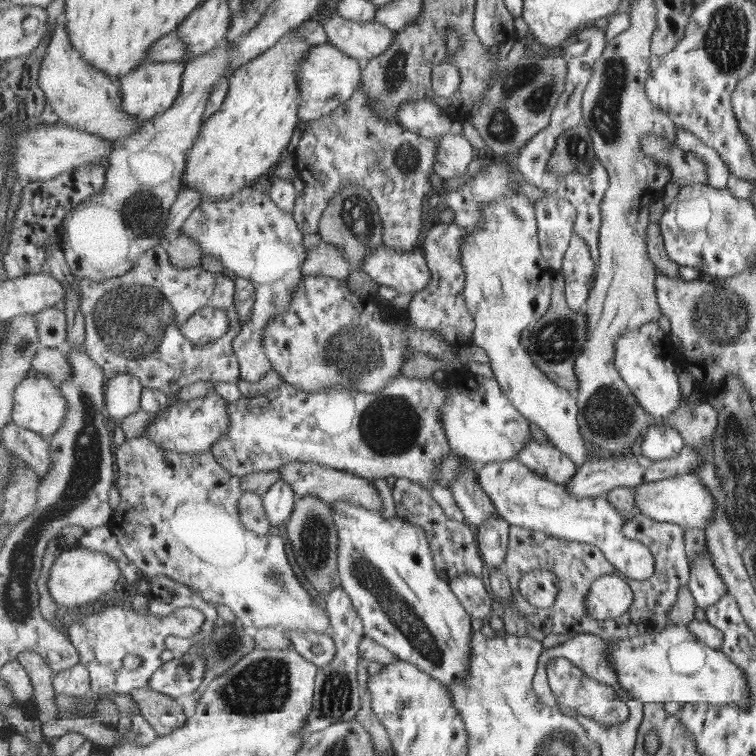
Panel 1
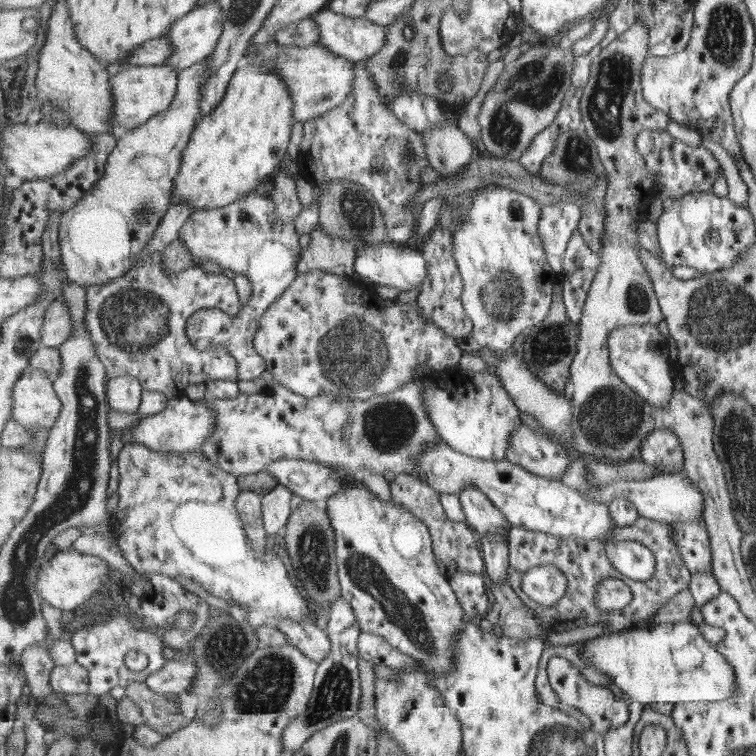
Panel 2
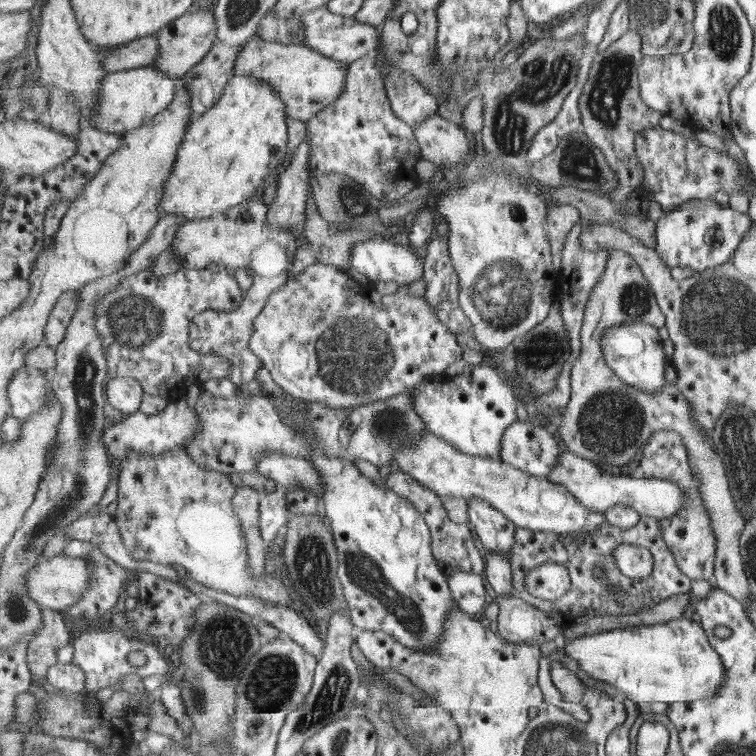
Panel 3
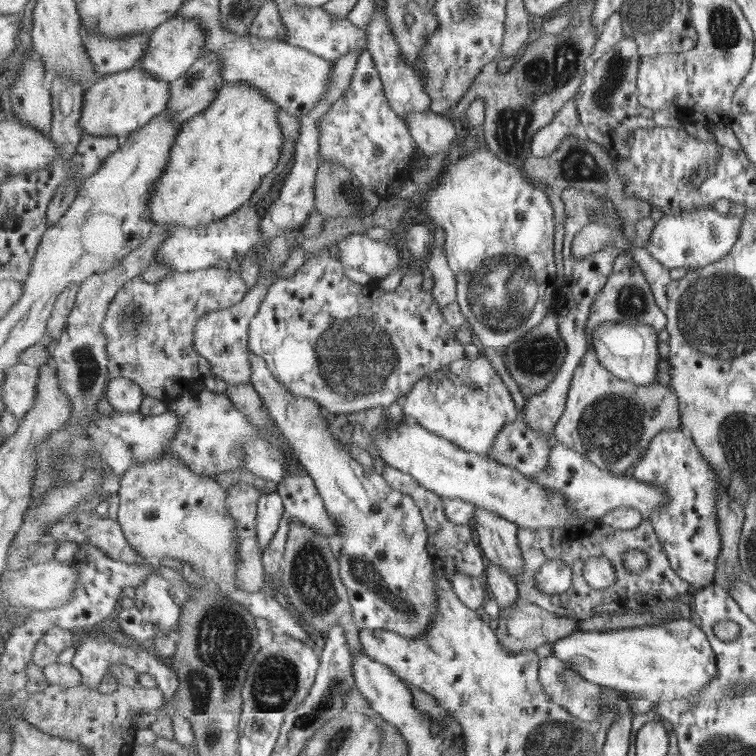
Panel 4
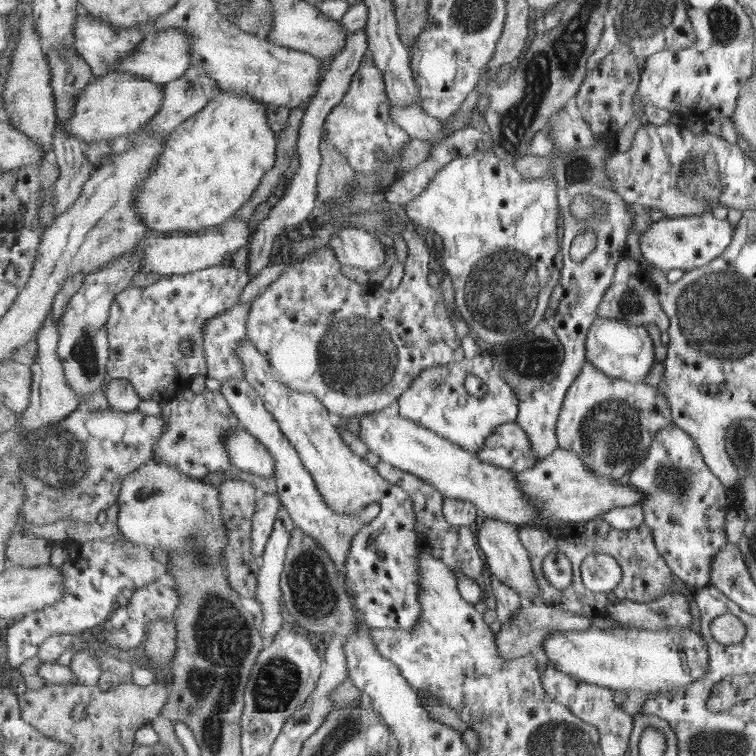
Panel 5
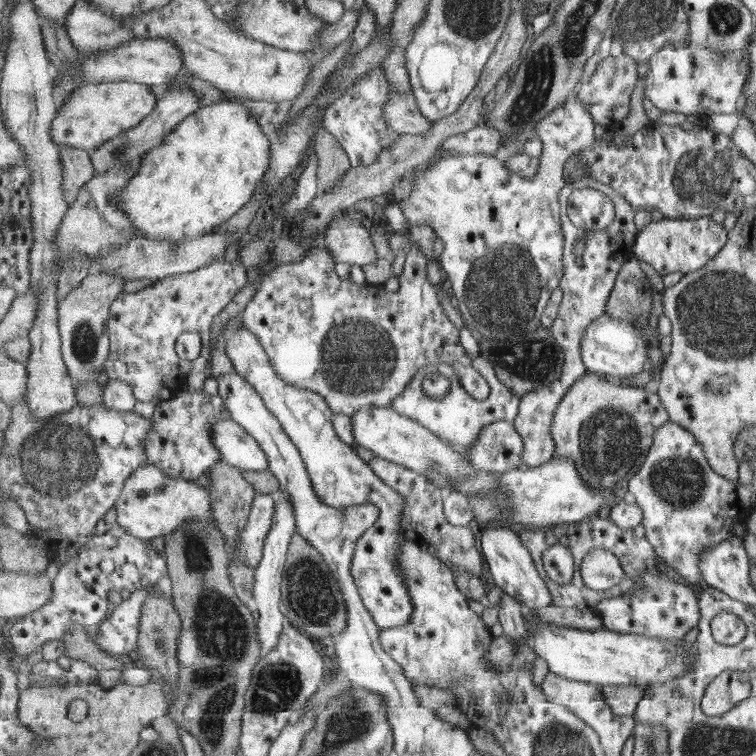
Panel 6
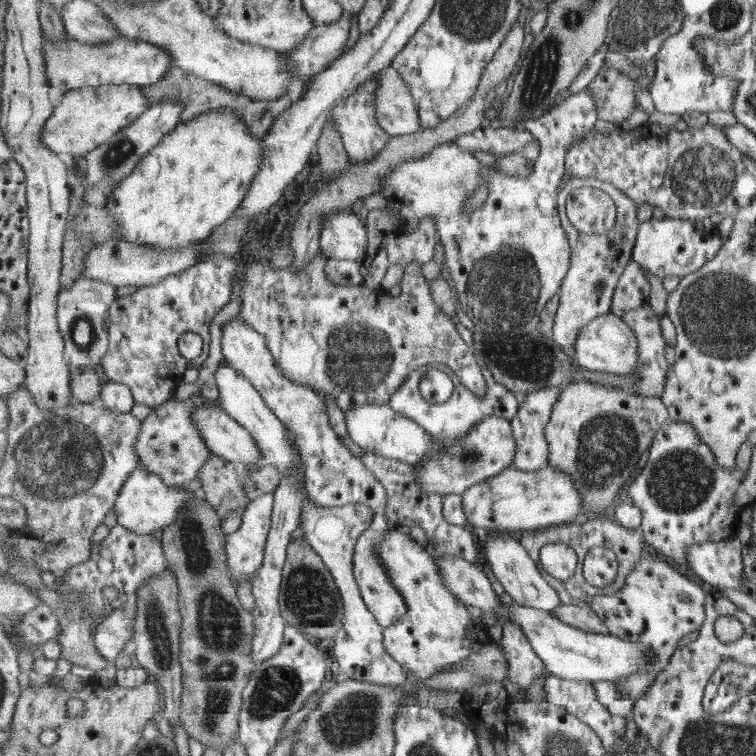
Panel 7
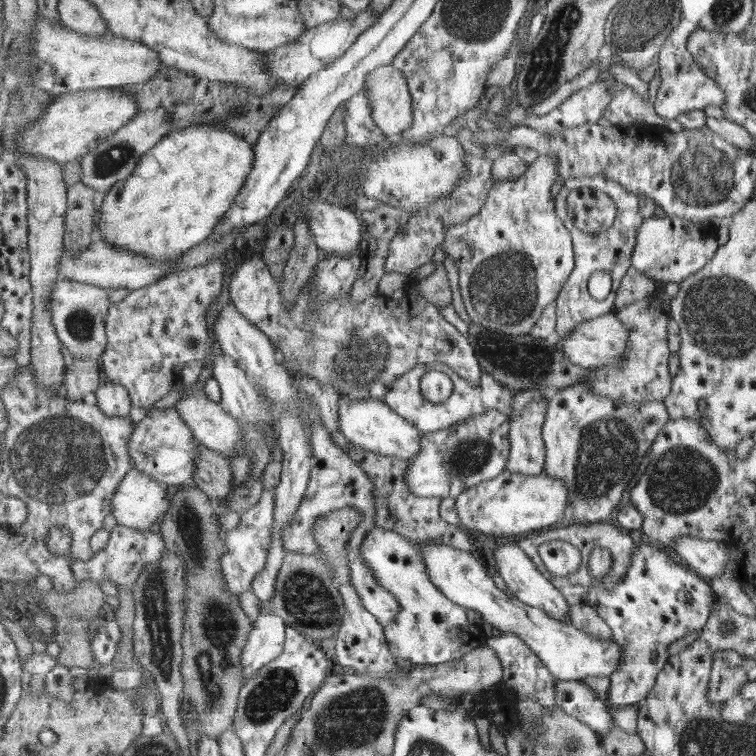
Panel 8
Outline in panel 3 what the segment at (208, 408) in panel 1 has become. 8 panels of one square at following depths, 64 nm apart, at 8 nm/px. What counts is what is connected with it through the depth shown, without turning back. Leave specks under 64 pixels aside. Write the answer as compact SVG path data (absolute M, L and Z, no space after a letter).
M183 396L171 400L165 411L155 415L146 415L140 410L136 413L123 417L121 421L107 422L107 427L103 431L103 442L111 458L111 476L119 481L121 464L127 458L129 452L141 452L141 454L161 454L171 449L186 448L187 441L197 437L201 429L199 412L193 408L188 399Z

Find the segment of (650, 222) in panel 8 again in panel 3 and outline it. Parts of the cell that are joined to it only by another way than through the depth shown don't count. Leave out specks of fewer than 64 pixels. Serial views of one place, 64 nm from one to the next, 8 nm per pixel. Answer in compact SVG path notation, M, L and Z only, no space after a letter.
M716 199L689 200L659 218L656 226L656 251L662 262L670 268L688 267L702 273L729 262L746 238L751 223L753 221L747 213L737 212L731 206L723 208Z

